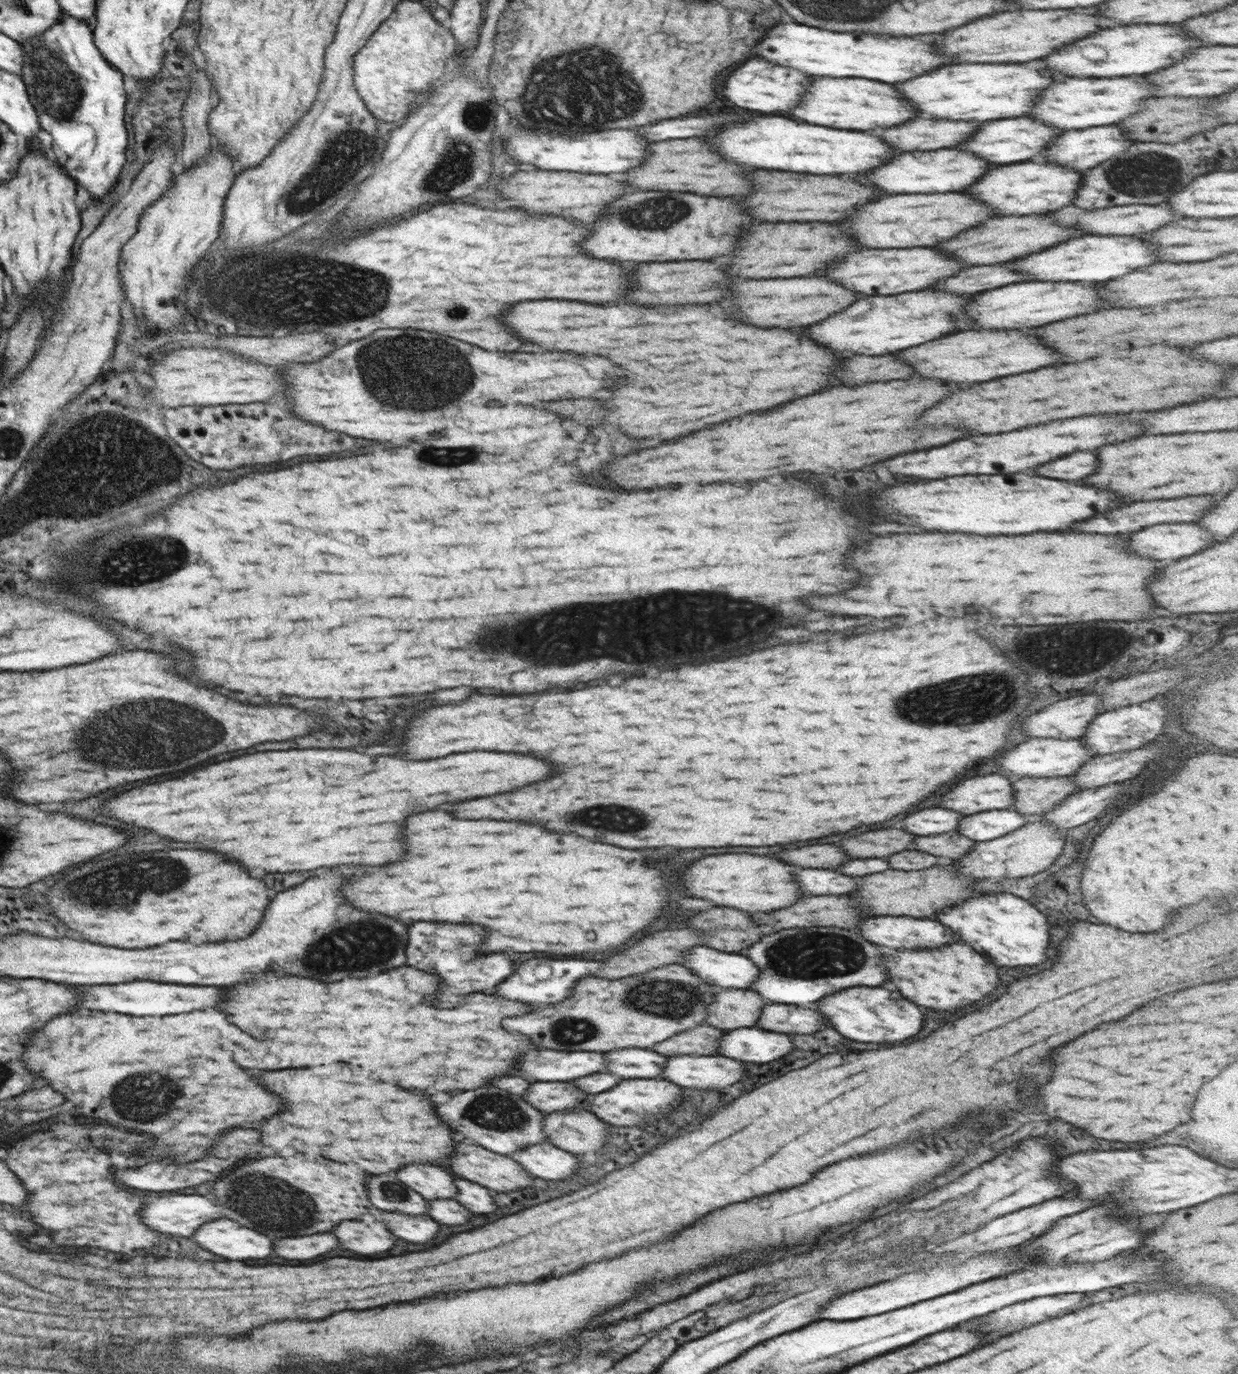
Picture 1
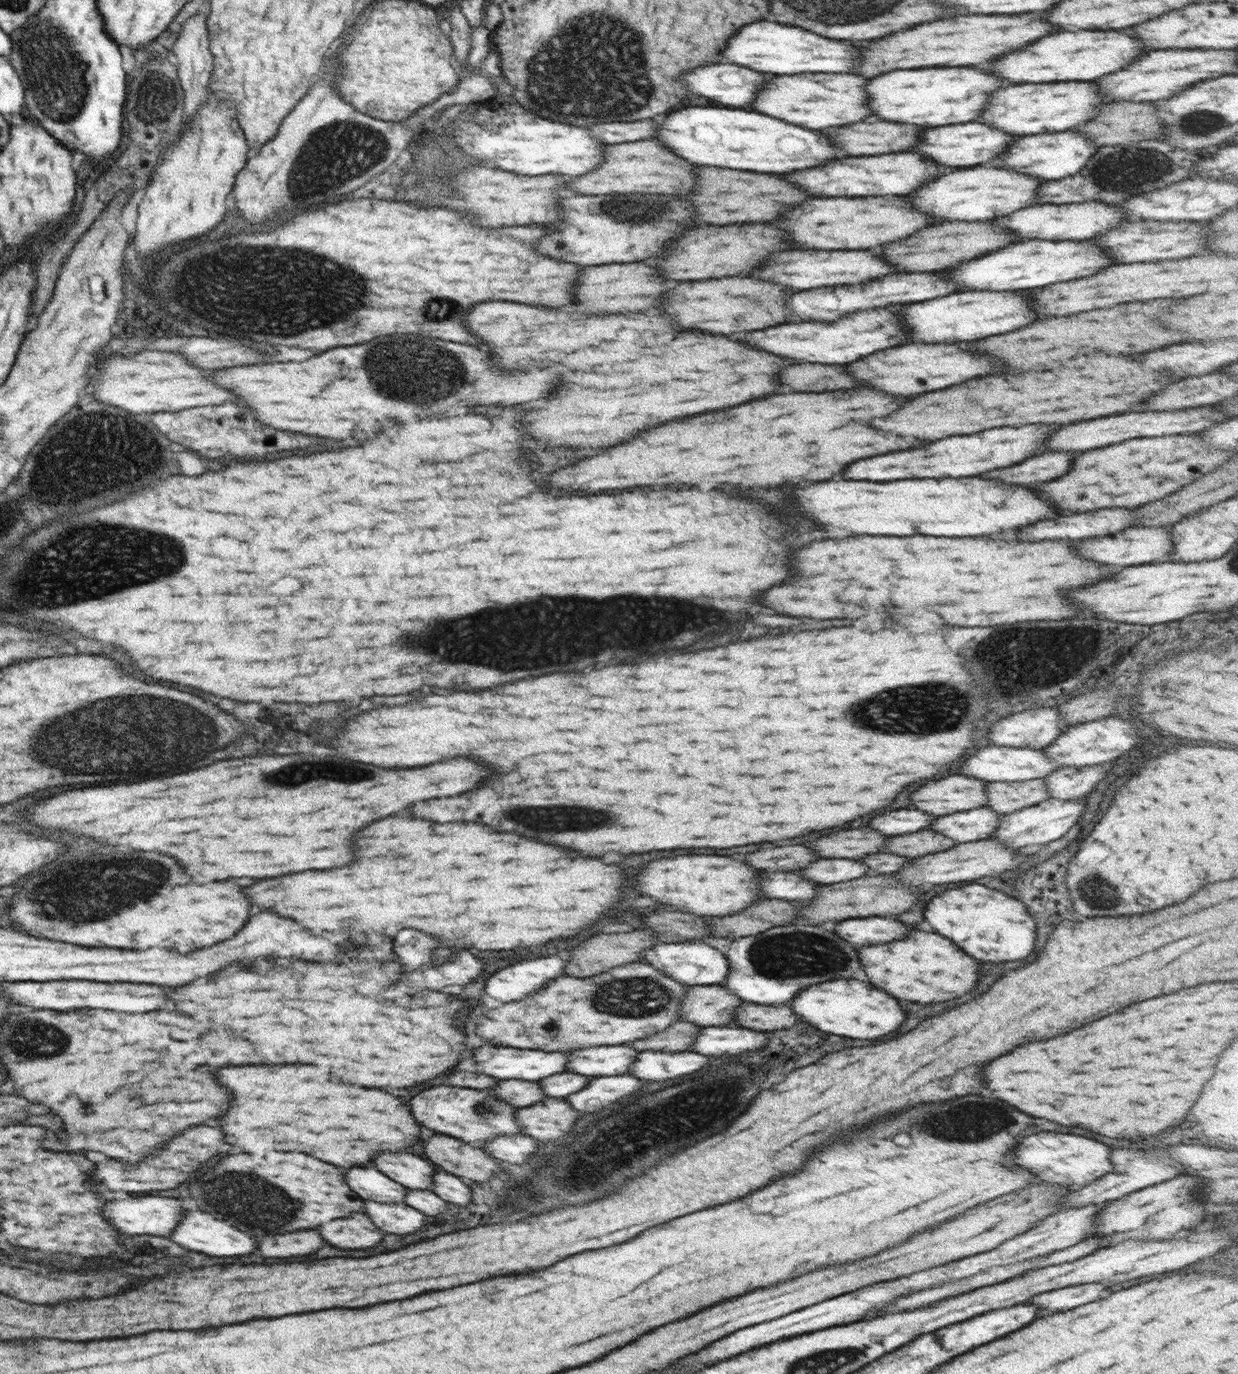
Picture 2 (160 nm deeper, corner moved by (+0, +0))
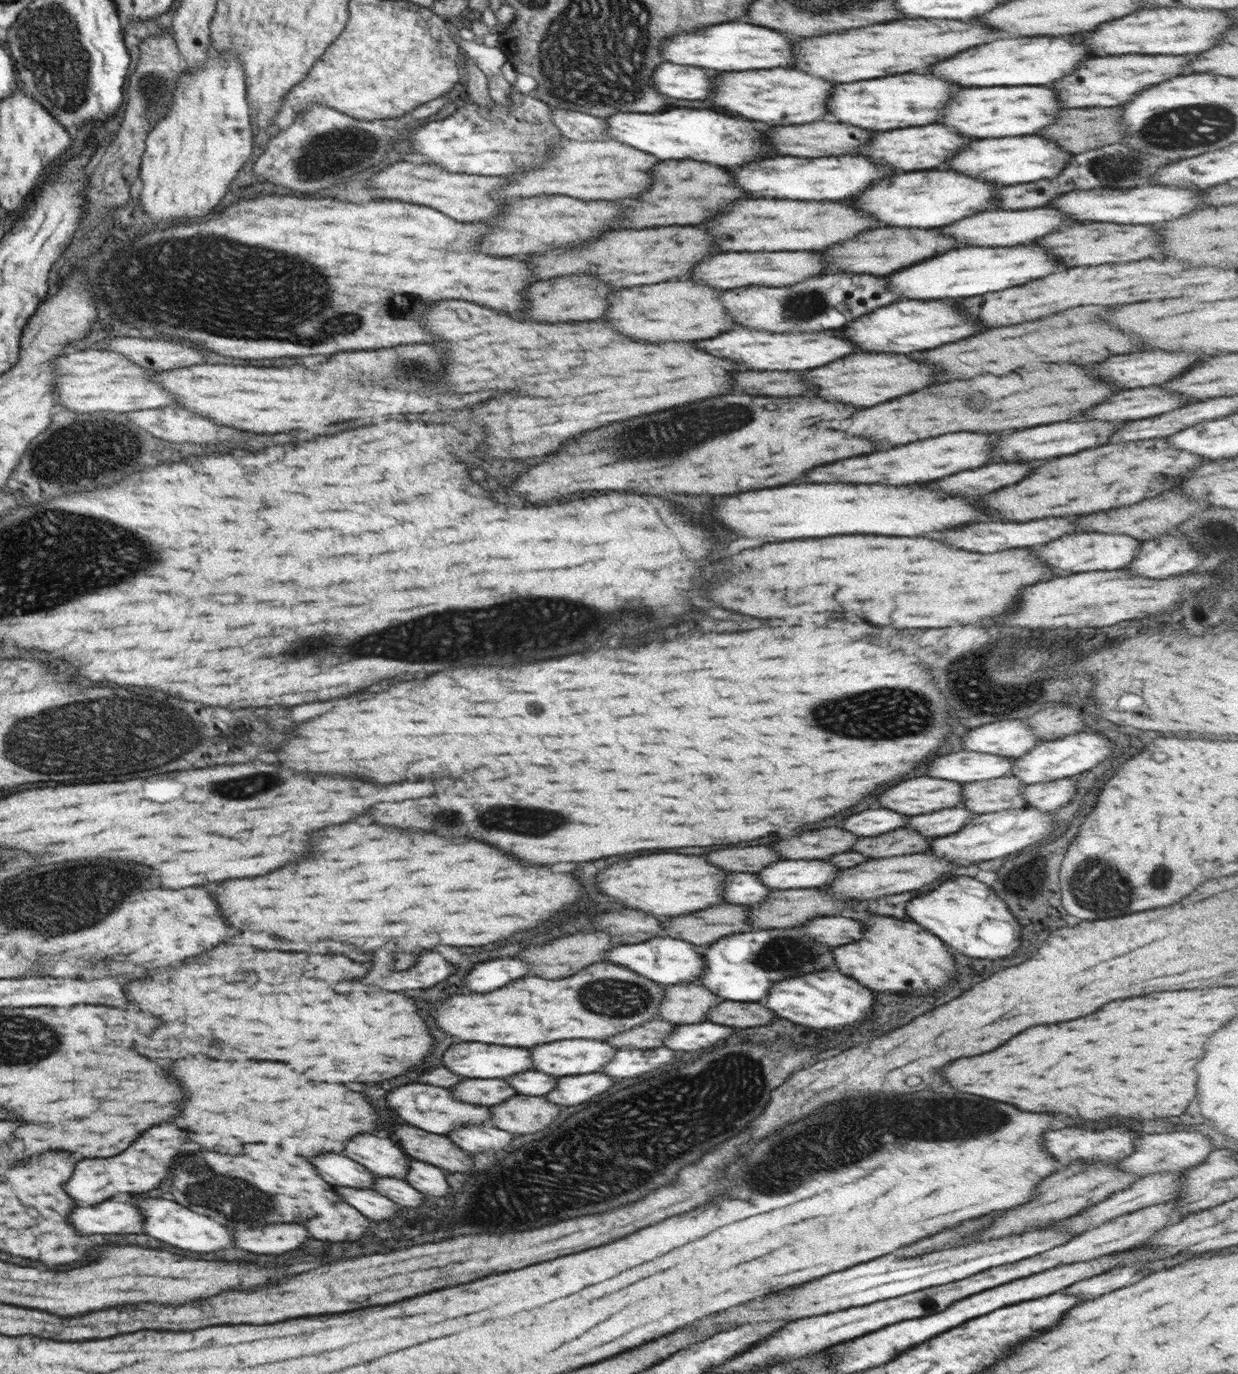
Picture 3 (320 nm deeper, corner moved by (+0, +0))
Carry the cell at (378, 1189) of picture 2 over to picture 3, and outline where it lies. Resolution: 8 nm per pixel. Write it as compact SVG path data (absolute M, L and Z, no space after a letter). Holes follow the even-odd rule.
M322 1154L322 1156L314 1156L310 1160L316 1168L316 1172L322 1176L322 1180L326 1180L328 1184L334 1186L356 1186L356 1188L372 1188L374 1182L374 1174L370 1174L364 1166L352 1162L346 1156L340 1154Z

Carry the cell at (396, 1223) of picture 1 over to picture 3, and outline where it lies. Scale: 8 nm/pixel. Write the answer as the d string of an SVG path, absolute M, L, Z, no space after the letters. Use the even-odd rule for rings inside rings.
M338 1186L336 1192L356 1210L360 1210L364 1216L374 1220L390 1220L400 1214L400 1206L394 1204L386 1196L380 1196L374 1190L358 1190L358 1188L344 1188Z

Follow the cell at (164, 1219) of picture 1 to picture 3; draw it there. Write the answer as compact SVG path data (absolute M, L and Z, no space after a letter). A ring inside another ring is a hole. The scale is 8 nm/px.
M106 1200L98 1206L74 1208L70 1224L82 1234L140 1234L142 1216L130 1202Z

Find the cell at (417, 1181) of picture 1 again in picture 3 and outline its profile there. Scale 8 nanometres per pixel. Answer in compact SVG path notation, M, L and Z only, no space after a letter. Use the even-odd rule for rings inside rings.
M356 1134L342 1150L344 1156L366 1166L378 1176L405 1180L410 1168L410 1158L388 1138L378 1138L372 1134Z

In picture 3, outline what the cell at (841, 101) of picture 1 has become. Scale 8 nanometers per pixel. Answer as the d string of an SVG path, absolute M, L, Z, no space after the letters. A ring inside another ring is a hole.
M790 68L720 72L714 84L716 84L716 92L713 92L710 98L710 104L724 108L736 116L768 122L768 124L808 124L808 122L824 120L826 114L824 100L828 98L834 86L822 78L814 78L800 70L790 70Z

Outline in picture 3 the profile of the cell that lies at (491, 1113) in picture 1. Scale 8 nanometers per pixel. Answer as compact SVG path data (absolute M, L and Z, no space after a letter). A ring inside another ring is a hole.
M408 1084L408 1086L400 1086L396 1090L392 1090L386 1096L386 1104L408 1124L422 1128L426 1132L434 1132L434 1134L446 1134L454 1128L460 1128L466 1125L484 1125L489 1124L491 1114L490 1106L482 1106L481 1104L468 1104L461 1100L454 1100L450 1090L438 1088L438 1086L424 1086L424 1084Z

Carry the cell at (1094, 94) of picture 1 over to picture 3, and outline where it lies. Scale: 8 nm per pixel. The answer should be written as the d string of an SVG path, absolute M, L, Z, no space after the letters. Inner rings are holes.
M994 86L994 88L970 88L968 94L966 90L958 90L952 98L952 102L946 104L944 116L938 120L946 128L952 128L954 132L968 134L972 138L1004 138L1004 136L1024 136L1024 134L1034 134L1046 124L1054 122L1056 112L1060 110L1056 94L1052 88L1046 90L1046 86Z

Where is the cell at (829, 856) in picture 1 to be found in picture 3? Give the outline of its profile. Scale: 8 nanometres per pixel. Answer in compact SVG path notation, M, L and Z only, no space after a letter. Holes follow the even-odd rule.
M766 846L750 848L726 848L706 854L706 860L730 872L758 872L770 862L778 862L778 854Z

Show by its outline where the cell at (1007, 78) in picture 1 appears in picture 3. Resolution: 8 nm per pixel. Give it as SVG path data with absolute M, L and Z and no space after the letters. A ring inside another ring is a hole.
M896 74L886 78L874 78L864 82L836 84L834 92L828 98L828 114L834 116L834 122L844 122L868 130L894 130L908 126L932 124L940 118L944 104L960 86L938 80L936 76L920 74Z

